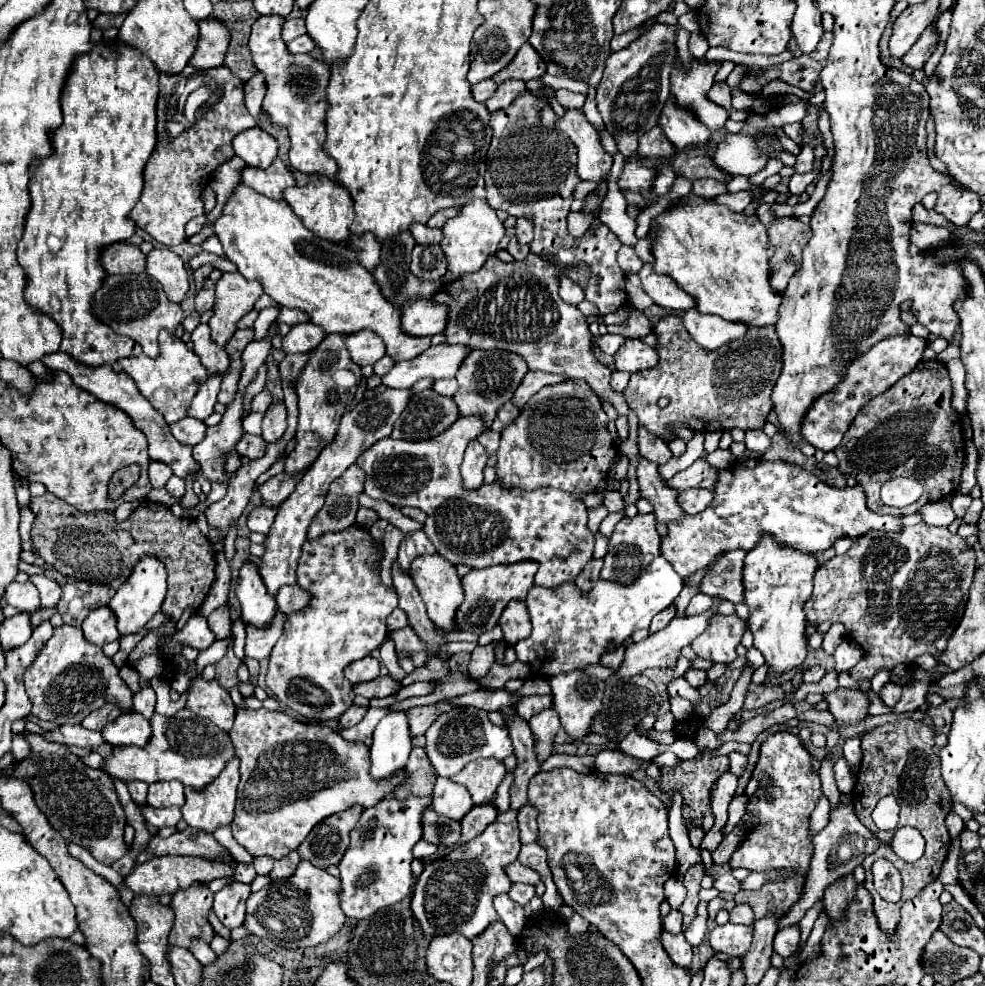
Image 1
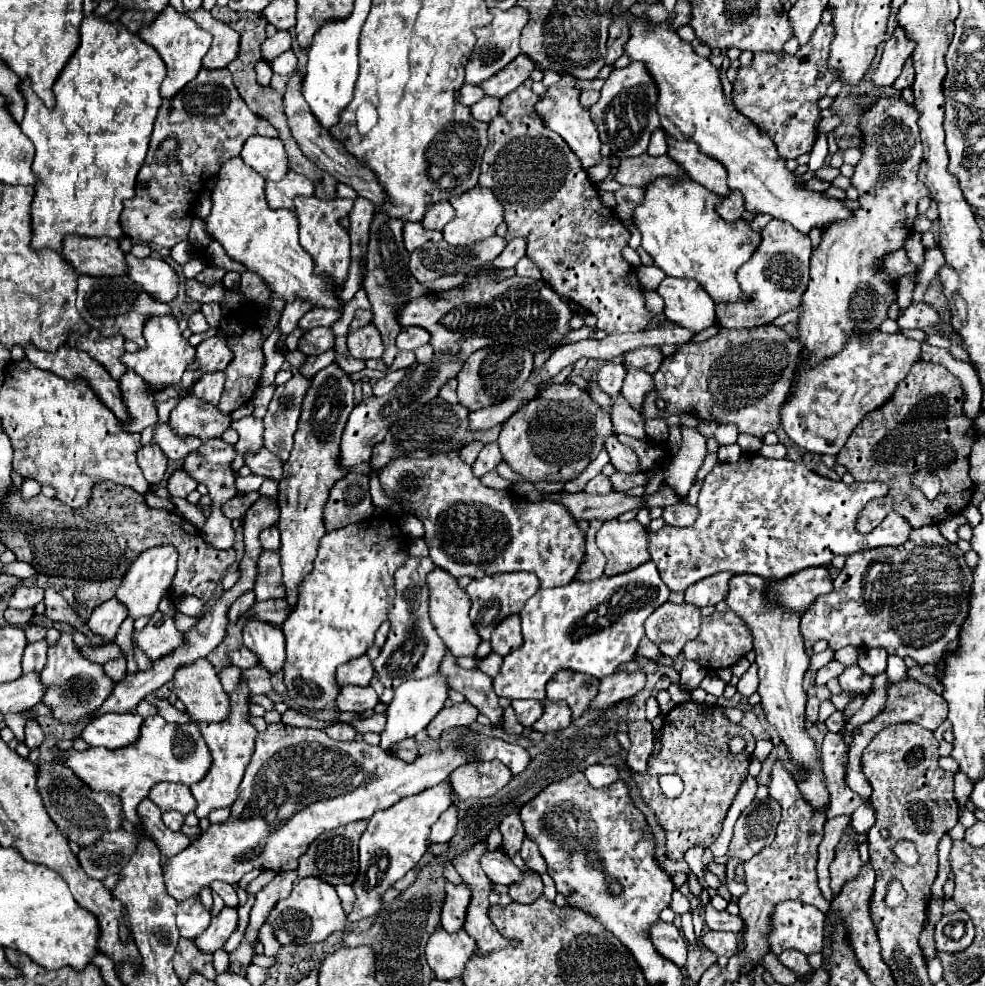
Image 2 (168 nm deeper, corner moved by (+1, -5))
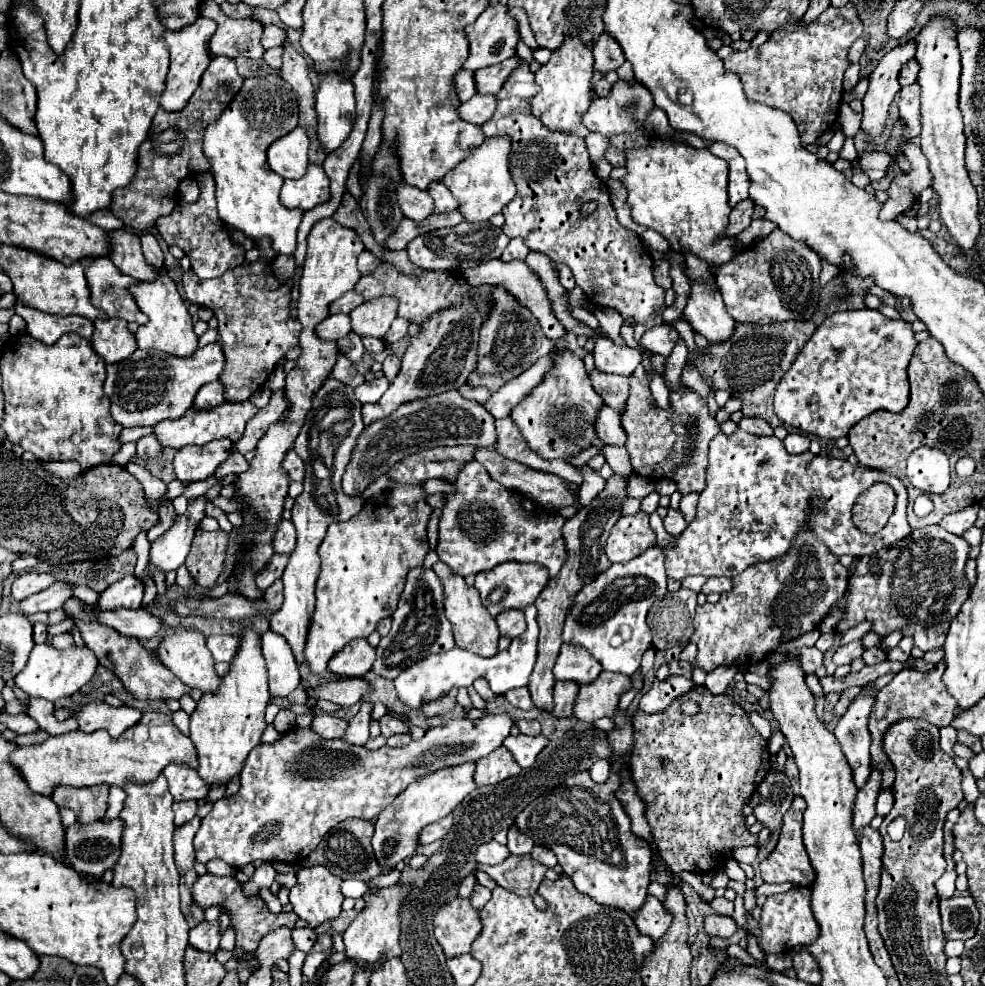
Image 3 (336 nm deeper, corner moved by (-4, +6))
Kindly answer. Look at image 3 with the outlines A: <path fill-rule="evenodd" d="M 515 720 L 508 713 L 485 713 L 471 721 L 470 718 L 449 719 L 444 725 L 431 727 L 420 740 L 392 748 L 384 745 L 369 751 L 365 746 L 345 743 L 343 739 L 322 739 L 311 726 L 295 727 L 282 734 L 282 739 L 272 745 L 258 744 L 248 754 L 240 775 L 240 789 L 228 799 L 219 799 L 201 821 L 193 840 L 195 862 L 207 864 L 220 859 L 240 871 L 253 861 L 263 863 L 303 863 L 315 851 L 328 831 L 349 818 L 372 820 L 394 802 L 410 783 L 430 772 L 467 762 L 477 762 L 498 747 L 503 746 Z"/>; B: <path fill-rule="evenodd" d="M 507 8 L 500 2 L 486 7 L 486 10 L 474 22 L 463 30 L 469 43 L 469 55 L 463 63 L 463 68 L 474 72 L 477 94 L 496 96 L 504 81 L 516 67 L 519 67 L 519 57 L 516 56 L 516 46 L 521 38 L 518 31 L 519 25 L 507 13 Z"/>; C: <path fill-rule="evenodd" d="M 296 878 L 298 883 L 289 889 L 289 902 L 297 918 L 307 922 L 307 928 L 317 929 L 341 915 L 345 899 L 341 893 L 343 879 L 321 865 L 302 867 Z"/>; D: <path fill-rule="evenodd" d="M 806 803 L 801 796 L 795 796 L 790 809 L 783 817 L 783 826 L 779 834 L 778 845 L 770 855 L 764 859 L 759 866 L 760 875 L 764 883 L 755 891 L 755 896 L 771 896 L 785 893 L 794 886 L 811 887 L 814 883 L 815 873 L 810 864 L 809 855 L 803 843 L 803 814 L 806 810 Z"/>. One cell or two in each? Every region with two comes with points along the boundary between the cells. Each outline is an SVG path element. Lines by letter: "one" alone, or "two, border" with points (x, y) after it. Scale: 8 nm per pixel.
A: one
B: two, border (515, 56), (513, 55), (501, 62), (483, 67), (474, 72)
C: one
D: two, border (764, 882), (778, 883), (789, 881), (795, 885)

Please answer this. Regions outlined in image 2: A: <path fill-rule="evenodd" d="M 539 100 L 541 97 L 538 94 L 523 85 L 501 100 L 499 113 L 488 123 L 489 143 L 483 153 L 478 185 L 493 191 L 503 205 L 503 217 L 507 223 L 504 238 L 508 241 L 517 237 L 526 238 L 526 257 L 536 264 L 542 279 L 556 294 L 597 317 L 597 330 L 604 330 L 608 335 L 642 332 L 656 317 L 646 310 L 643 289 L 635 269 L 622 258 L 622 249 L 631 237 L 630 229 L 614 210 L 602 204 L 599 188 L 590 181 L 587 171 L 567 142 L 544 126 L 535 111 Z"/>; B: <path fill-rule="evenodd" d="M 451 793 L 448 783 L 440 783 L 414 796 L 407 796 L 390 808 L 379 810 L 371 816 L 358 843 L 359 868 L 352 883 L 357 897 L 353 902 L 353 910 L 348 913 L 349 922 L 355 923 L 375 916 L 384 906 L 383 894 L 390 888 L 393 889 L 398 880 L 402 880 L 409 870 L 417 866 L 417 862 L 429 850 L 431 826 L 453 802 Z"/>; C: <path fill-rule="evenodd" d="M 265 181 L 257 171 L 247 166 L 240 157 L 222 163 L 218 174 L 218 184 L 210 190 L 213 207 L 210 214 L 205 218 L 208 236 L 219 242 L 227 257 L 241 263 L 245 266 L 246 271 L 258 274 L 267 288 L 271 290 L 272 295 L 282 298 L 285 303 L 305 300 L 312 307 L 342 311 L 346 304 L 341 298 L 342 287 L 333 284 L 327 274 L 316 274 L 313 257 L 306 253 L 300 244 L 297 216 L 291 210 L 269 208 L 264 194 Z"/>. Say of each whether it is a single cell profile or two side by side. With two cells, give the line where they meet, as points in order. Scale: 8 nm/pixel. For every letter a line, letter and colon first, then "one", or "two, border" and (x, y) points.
A: one
B: one
C: one

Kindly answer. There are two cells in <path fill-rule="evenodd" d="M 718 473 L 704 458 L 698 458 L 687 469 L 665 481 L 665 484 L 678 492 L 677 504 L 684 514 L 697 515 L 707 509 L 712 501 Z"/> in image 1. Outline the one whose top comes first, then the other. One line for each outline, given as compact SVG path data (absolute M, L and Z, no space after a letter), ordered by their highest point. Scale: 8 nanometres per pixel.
M698 458L687 469L676 473L672 479L665 481L665 484L678 493L694 488L713 490L716 486L718 473L719 471L712 469L704 458Z
M694 488L678 493L677 504L680 505L684 514L691 516L707 509L712 499L712 490Z

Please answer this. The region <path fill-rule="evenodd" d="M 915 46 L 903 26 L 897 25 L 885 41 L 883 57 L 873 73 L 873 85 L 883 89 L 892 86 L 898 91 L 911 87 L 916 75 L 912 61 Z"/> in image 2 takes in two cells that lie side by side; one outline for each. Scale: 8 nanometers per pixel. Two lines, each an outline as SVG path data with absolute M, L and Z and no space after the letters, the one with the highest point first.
M897 25L892 35L885 41L883 57L873 73L873 85L883 89L891 87L901 75L904 62L912 57L915 46L907 37L903 26Z
M909 57L908 60L904 62L903 69L901 71L901 75L895 80L894 84L892 85L895 90L903 91L903 89L907 87L911 87L912 83L915 79L915 69L914 63L912 61L912 57Z

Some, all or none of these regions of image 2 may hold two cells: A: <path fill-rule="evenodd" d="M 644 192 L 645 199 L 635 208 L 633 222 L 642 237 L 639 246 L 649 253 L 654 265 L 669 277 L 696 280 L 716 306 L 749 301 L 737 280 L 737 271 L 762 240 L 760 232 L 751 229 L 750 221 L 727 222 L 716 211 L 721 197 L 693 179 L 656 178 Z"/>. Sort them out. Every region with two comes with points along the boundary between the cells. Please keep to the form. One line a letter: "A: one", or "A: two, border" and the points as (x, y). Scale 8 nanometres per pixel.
A: one

